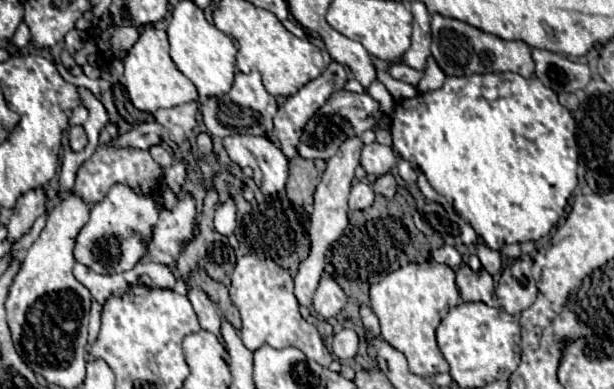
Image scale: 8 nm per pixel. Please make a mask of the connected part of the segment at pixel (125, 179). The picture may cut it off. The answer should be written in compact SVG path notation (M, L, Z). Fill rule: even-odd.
M108 123L100 134L97 150L95 150L93 158L87 160L87 162L79 168L79 172L77 172L75 192L77 192L83 200L87 200L87 202L91 202L91 204L103 200L105 194L109 192L109 188L111 188L115 182L129 184L129 188L139 190L139 192L151 192L151 190L155 188L157 180L161 178L161 166L151 160L151 156L149 156L147 150L135 150L135 148L121 148L121 150L117 150L117 148L113 148L113 146L111 146L111 140L113 140L115 132L117 132L115 126L111 126L111 124Z

